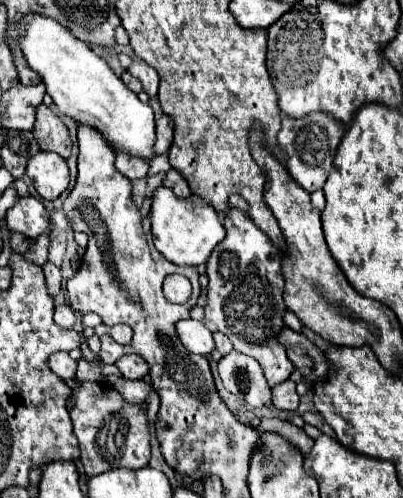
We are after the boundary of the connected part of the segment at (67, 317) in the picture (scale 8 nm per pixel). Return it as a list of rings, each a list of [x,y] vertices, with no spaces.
[[[63,304],[63,306],[55,306],[55,316],[53,316],[53,320],[61,326],[61,328],[73,328],[73,324],[75,324],[75,312],[67,306],[67,304]]]

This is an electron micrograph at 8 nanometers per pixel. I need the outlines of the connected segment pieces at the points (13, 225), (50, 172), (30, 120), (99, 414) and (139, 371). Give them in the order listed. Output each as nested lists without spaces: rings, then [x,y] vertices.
[[[19,196],[13,208],[7,210],[5,220],[11,232],[19,232],[29,240],[35,240],[41,234],[49,234],[53,228],[49,212],[35,196]]]
[[[39,152],[27,164],[27,176],[33,180],[43,200],[55,200],[69,186],[69,168],[59,154]]]
[[[17,84],[1,96],[1,126],[7,130],[33,130],[35,110],[45,96],[45,84],[23,86]]]
[[[75,380],[75,390],[71,392],[69,414],[73,420],[73,432],[81,448],[81,464],[85,474],[97,476],[109,468],[129,468],[139,470],[149,464],[149,426],[145,412],[139,404],[127,404],[121,394],[105,384],[79,382]]]
[[[129,354],[129,356],[123,356],[121,360],[117,360],[117,368],[121,370],[121,376],[125,376],[129,380],[143,380],[149,374],[149,366],[137,354]]]

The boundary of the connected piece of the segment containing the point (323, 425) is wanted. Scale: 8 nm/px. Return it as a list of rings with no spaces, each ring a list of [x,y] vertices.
[[[307,412],[307,414],[303,414],[303,420],[307,422],[307,424],[313,424],[315,428],[319,428],[321,430],[321,434],[325,434],[325,436],[335,436],[333,434],[333,430],[329,428],[329,424],[323,420],[323,416],[321,414],[317,414],[317,412]]]

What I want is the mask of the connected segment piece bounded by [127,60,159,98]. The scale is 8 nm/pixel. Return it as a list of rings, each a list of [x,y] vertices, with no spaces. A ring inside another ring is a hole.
[[[137,60],[137,62],[133,62],[133,64],[129,66],[127,72],[131,72],[131,74],[143,84],[143,90],[149,94],[149,98],[157,96],[159,76],[157,76],[157,72],[155,72],[149,64],[145,64],[143,60]]]

